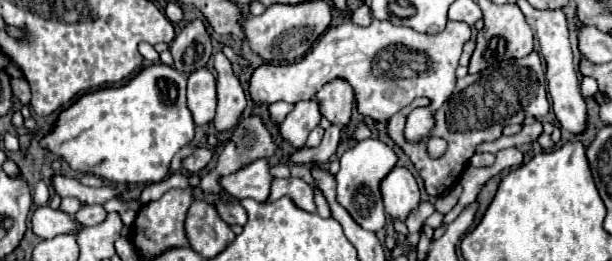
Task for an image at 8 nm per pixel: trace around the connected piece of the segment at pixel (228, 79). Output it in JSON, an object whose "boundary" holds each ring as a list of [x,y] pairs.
{"boundary":[[[221,51],[215,53],[213,59],[215,59],[215,69],[219,73],[217,77],[219,105],[217,105],[217,115],[215,115],[213,125],[219,133],[225,133],[225,131],[231,131],[239,123],[247,99],[239,85],[239,79],[231,73],[231,61]]]}

